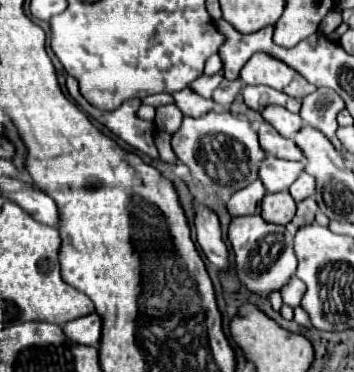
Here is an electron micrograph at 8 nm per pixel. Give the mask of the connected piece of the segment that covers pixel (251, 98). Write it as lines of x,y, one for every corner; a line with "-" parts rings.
265,85
245,87
243,99
245,99
245,105
253,111
263,111
263,107
269,107
269,105
281,105
293,113
299,113
299,107
301,107
301,101
291,99
289,95
275,91
271,87
265,87

